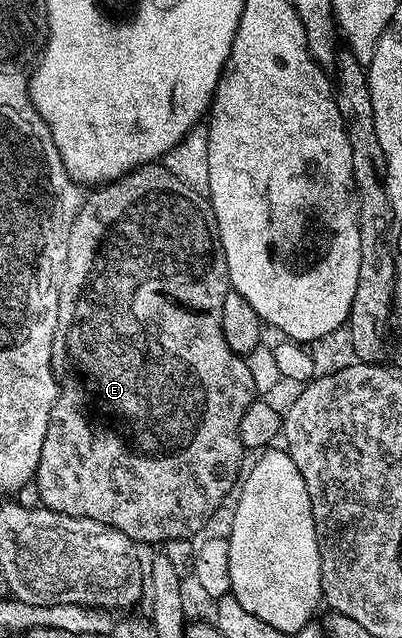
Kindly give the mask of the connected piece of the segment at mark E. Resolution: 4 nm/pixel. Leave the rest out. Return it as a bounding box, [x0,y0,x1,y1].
[34,163,257,543]

